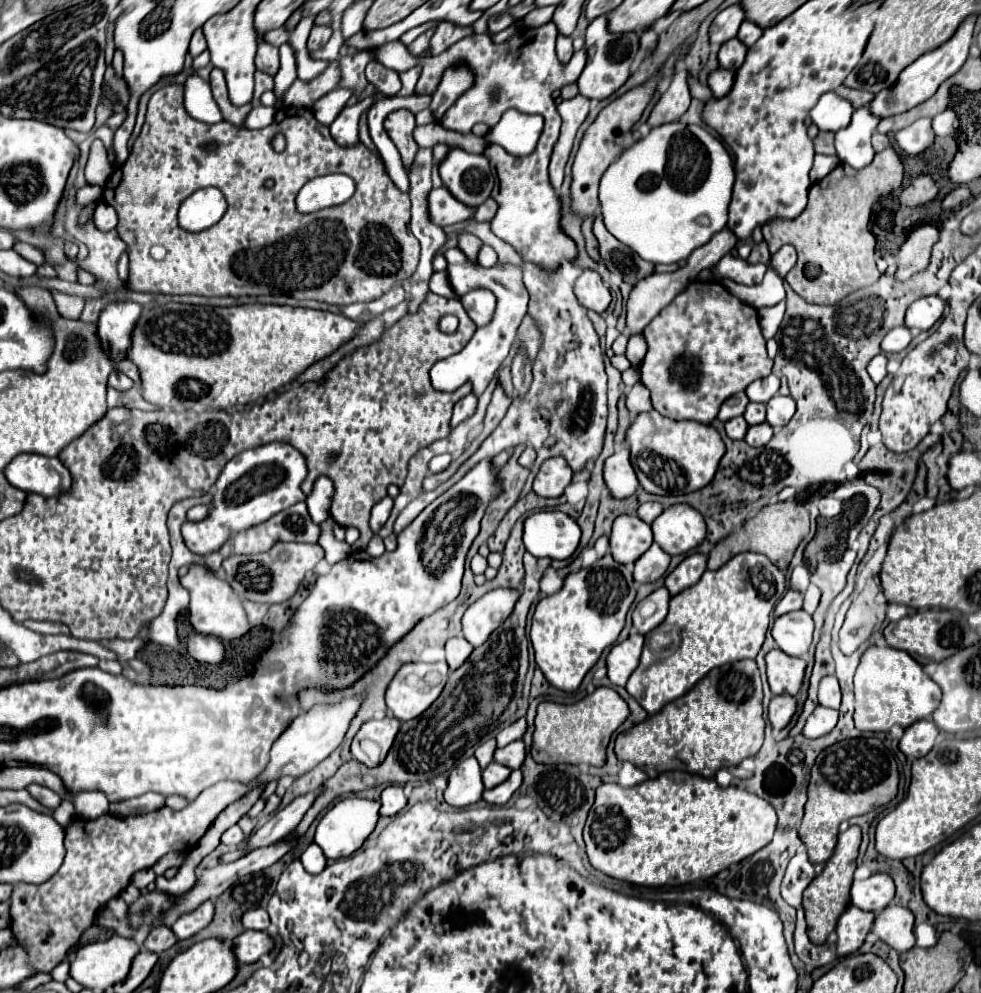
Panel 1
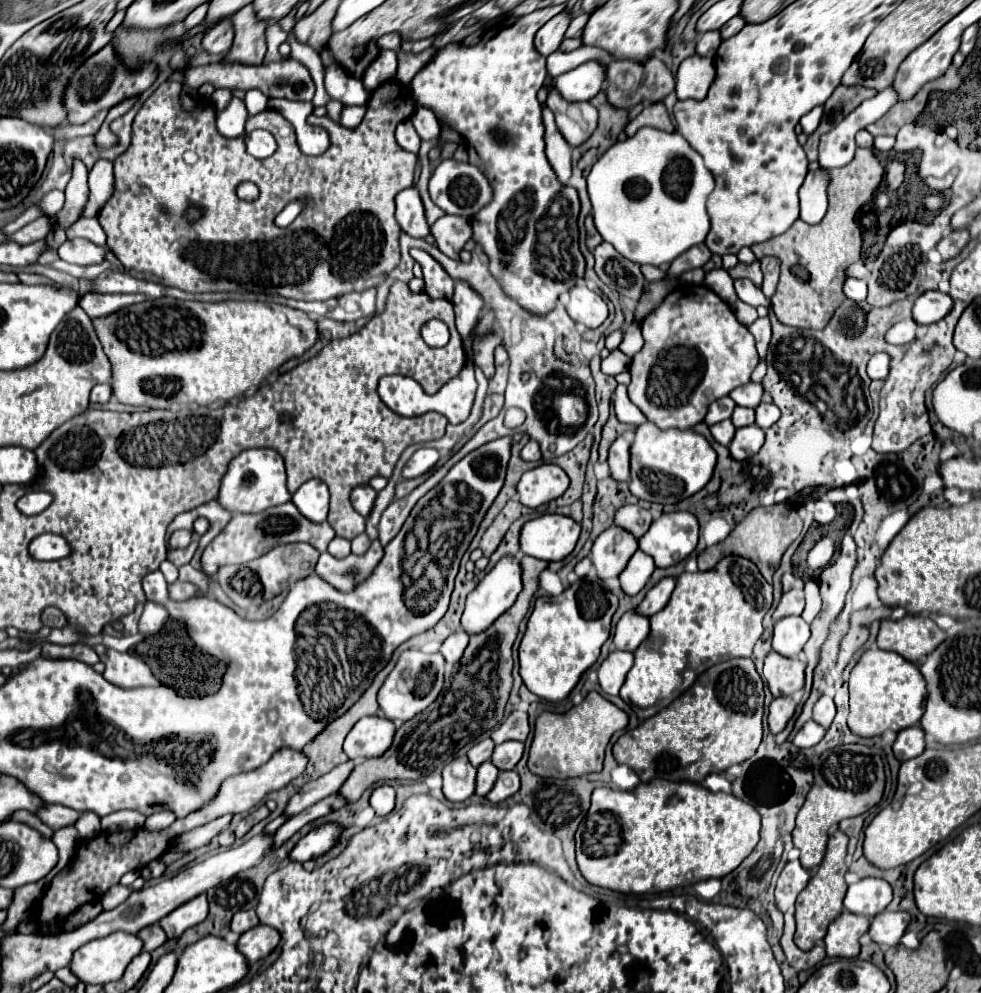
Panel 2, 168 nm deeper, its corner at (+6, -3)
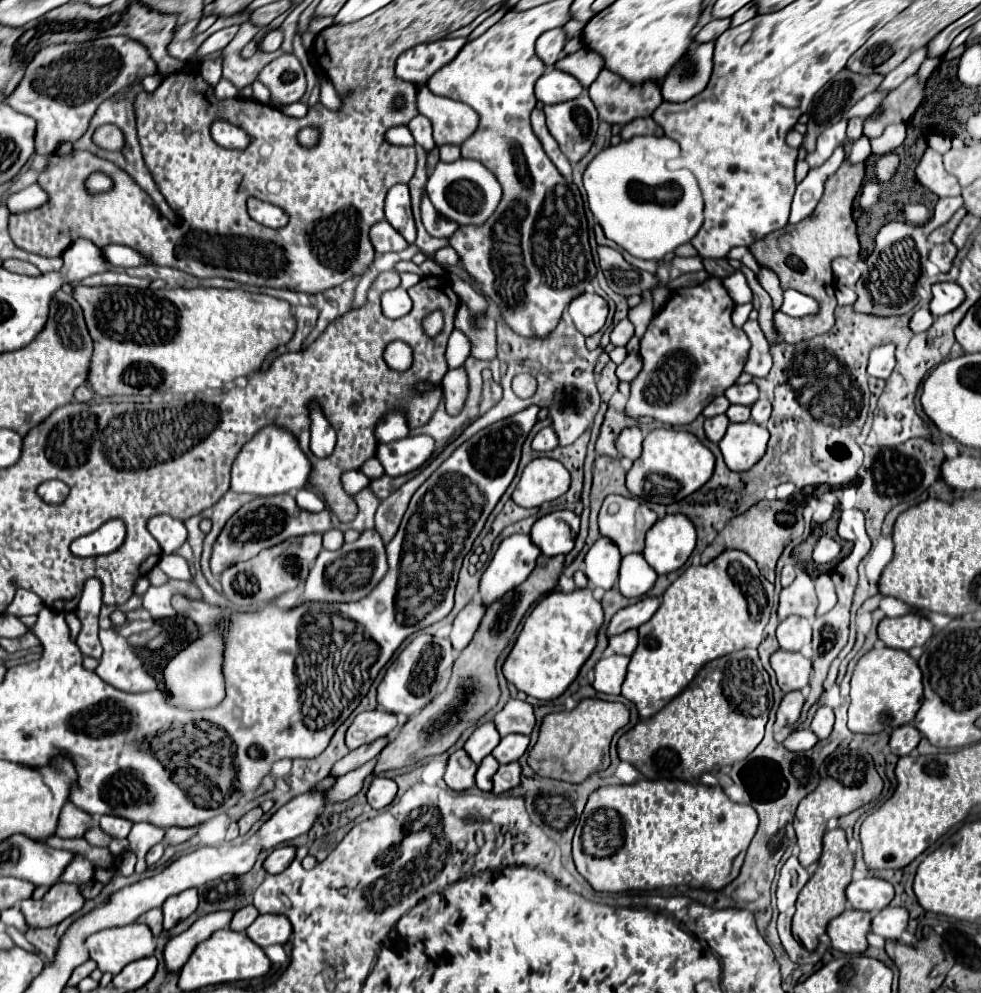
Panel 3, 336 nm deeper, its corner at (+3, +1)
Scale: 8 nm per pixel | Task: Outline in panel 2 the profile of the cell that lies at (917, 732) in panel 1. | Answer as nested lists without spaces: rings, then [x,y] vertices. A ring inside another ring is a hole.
[[[908,727],[898,733],[898,739],[894,741],[894,757],[898,761],[906,761],[912,757],[918,757],[926,749],[924,731],[922,727]]]

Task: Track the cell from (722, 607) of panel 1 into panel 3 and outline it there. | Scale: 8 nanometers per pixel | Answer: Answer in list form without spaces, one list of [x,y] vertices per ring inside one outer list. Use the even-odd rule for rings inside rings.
[[[725,549],[719,557],[715,557],[707,565],[687,567],[687,571],[677,581],[673,581],[669,589],[663,593],[655,615],[637,629],[639,645],[631,655],[621,695],[631,703],[635,703],[643,719],[655,715],[657,711],[663,709],[663,705],[667,705],[675,695],[679,695],[687,687],[687,683],[697,675],[697,671],[705,663],[729,655],[731,651],[737,649],[759,647],[763,639],[763,629],[769,621],[771,607],[773,607],[773,585],[759,573],[755,561],[743,551]]]

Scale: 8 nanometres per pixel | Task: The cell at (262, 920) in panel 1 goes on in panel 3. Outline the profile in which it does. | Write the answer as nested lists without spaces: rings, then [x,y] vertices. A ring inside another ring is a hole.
[[[247,905],[235,913],[235,917],[231,921],[231,929],[233,931],[245,931],[257,917],[259,917],[259,911],[253,905]]]

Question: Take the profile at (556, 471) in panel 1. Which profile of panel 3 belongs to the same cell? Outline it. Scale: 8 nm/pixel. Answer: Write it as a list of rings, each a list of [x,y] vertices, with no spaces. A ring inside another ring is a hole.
[[[533,459],[513,491],[513,501],[519,507],[531,509],[539,507],[543,501],[553,501],[567,493],[569,489],[569,471],[555,459]]]

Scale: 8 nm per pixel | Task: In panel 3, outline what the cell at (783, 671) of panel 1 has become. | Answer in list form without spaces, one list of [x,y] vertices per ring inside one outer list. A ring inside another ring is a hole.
[[[779,649],[771,655],[771,667],[777,673],[777,683],[783,693],[797,691],[809,685],[811,659],[805,659],[801,653]]]

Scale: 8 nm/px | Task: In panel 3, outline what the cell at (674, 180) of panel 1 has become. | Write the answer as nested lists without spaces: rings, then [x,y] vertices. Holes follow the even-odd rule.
[[[633,137],[629,141],[621,141],[619,145],[615,147],[607,147],[603,149],[585,169],[583,173],[583,187],[587,191],[587,203],[589,203],[589,209],[591,213],[595,215],[595,219],[599,221],[599,225],[603,227],[605,231],[605,237],[615,241],[621,249],[629,251],[633,257],[639,257],[639,259],[663,259],[667,253],[671,253],[673,249],[677,249],[679,245],[683,243],[689,243],[693,239],[693,233],[697,233],[697,229],[701,227],[701,209],[703,209],[703,201],[701,201],[701,189],[697,189],[697,179],[693,177],[693,173],[689,173],[689,169],[685,167],[675,167],[673,163],[679,159],[679,145],[675,141],[669,141],[667,137]]]

